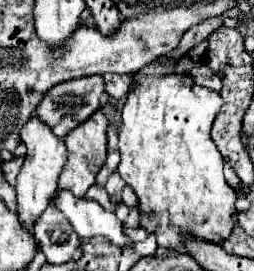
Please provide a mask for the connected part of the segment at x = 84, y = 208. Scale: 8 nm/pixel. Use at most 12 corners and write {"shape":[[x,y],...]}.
{"shape":[[57,191],[53,205],[81,239],[103,235],[133,245],[113,211],[93,199]]}

